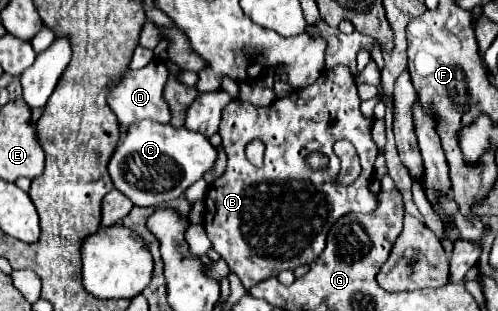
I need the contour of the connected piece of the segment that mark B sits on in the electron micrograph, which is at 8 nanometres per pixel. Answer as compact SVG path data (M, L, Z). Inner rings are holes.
M346 66L324 70L312 86L294 90L286 98L274 100L270 106L258 108L242 100L232 100L222 110L218 134L222 136L222 148L228 156L228 166L224 176L216 178L214 184L208 188L208 194L204 200L204 206L206 206L204 228L212 242L212 250L218 252L222 260L226 260L230 272L234 272L240 278L246 290L250 290L252 286L268 278L278 276L282 270L296 270L302 264L314 262L324 250L324 242L326 242L326 234L330 226L340 216L348 212L368 214L376 210L376 196L368 188L370 178L374 174L374 160L378 154L378 148L370 136L370 126L372 126L372 120L360 114L360 98L358 98L356 82ZM254 138L260 138L266 146L262 168L252 166L244 154L244 146ZM336 140L350 140L360 156L362 172L352 186L336 184L336 174L340 170L338 156L332 152L332 146ZM314 152L324 154L330 160L326 168L314 170L308 166L306 158Z

